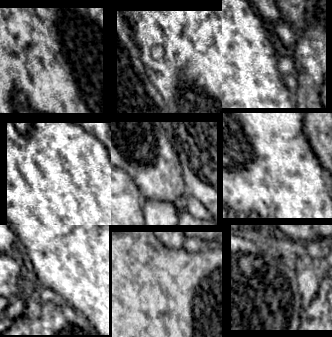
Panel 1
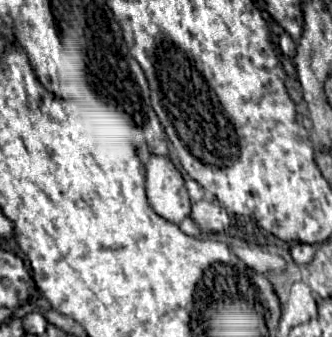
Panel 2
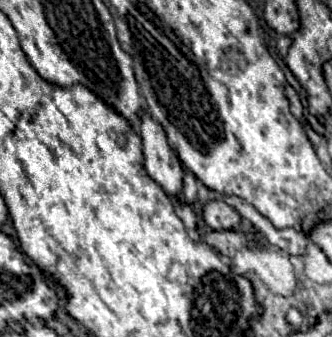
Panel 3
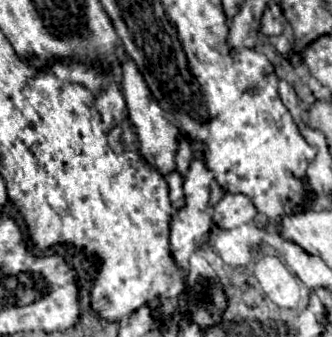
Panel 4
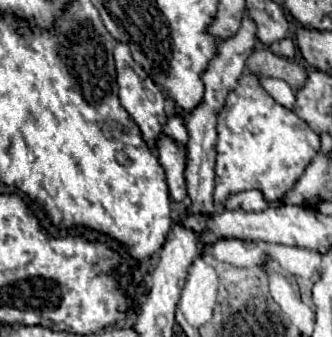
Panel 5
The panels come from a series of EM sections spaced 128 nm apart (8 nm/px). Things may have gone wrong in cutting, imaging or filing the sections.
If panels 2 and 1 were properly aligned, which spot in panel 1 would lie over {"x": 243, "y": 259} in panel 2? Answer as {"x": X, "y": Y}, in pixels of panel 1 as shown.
{"x": 251, "y": 251}

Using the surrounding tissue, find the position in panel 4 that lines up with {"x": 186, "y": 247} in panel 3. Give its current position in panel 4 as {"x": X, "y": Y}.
{"x": 182, "y": 247}

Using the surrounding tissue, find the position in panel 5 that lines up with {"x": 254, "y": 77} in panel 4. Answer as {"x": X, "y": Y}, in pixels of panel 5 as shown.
{"x": 255, "y": 78}

